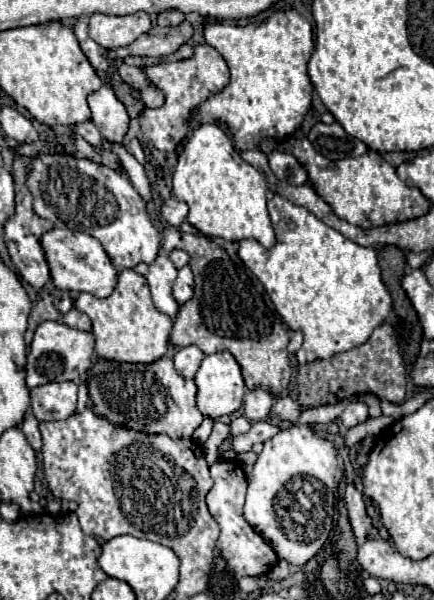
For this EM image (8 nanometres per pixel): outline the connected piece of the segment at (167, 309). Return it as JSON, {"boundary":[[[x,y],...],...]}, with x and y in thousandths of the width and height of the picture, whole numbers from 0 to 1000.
{"boundary":[[[366,425],[343,442],[343,455],[334,458],[357,512],[371,522],[389,525],[394,532],[403,532],[412,522],[412,505],[399,498],[399,488],[394,488],[394,475],[403,468],[403,462],[408,462],[408,448],[399,445],[399,438],[380,425]]]}

